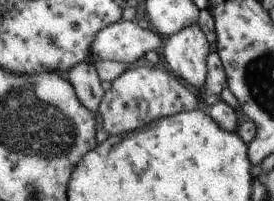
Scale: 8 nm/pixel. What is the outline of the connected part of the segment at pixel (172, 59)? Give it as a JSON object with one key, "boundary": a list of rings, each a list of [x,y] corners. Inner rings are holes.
{"boundary":[[[198,24],[189,25],[165,37],[163,46],[163,61],[170,73],[199,95],[198,88],[204,85],[206,57],[210,49]]]}

